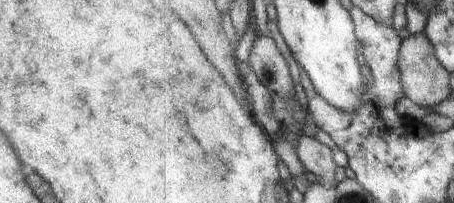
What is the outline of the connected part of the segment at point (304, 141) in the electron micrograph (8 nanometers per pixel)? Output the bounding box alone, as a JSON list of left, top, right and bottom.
[297,135,340,185]

